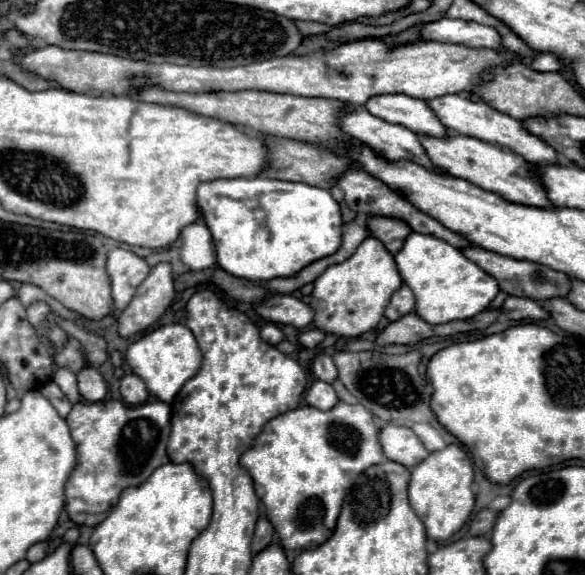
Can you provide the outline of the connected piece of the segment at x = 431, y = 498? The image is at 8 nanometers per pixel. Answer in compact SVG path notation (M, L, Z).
M447 445L443 451L433 451L425 461L421 461L411 471L409 503L423 521L427 529L427 537L435 541L443 541L465 525L465 521L469 519L475 507L475 495L471 491L473 479L475 475L473 475L471 459L459 445Z

